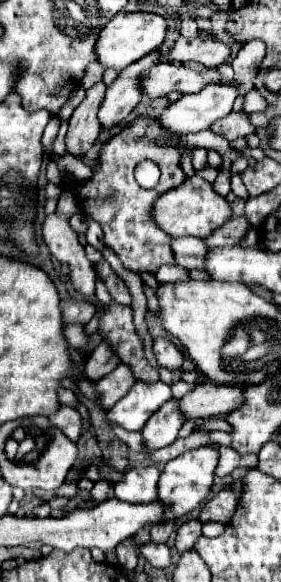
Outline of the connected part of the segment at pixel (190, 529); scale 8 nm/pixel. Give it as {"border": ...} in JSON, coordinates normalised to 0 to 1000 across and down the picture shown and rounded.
{"border":[[[676,892],[676,895],[655,895],[633,909],[633,919],[626,919],[626,940],[633,947],[669,947],[683,943],[683,933],[719,919],[719,895],[705,892]]]}

